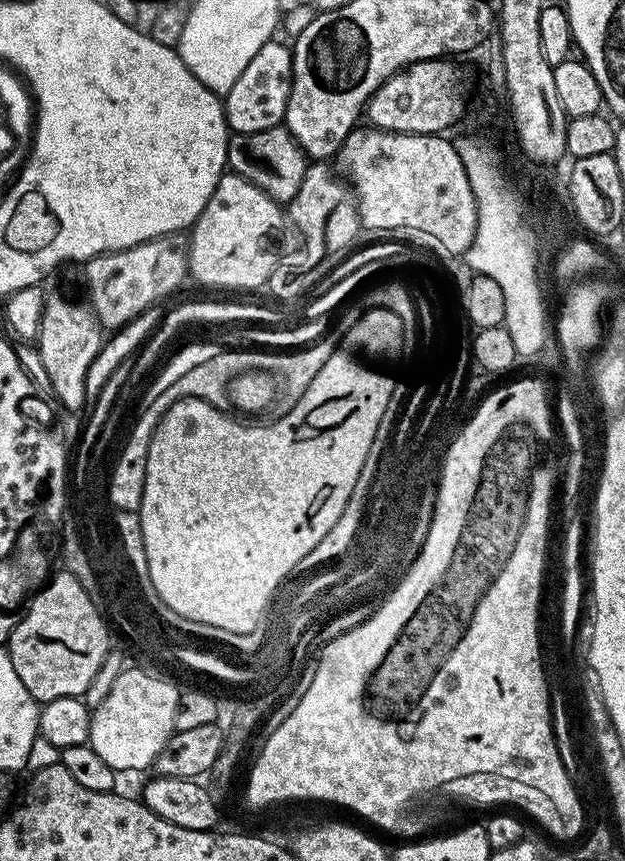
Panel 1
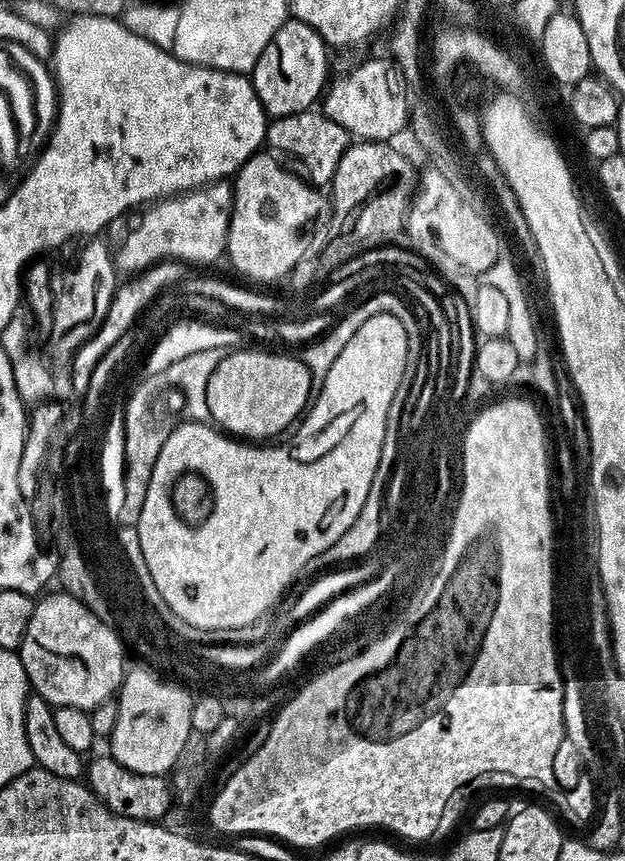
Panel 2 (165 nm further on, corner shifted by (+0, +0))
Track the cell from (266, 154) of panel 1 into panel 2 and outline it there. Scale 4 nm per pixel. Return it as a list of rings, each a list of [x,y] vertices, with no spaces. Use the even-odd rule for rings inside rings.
[[[309,110],[269,119],[266,144],[273,153],[285,152],[290,159],[297,160],[303,179],[309,184],[328,186],[338,170],[339,159],[350,145],[350,137],[346,129],[338,126],[338,122],[334,122],[329,116],[325,116],[323,111]]]

